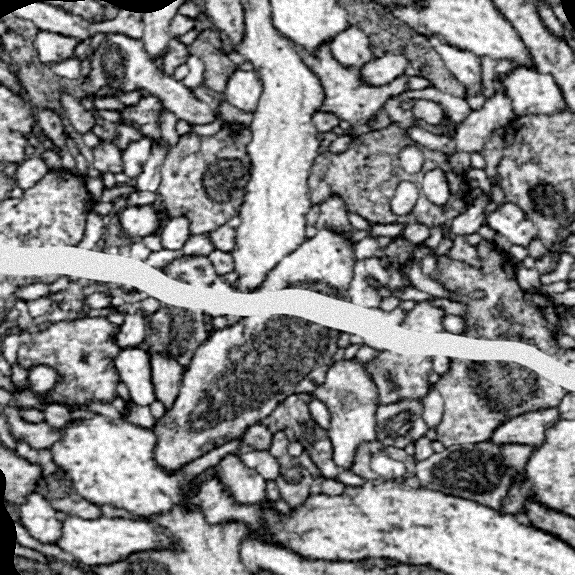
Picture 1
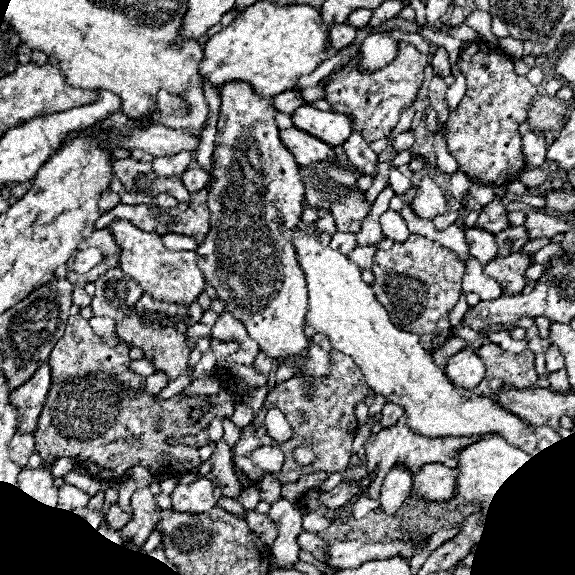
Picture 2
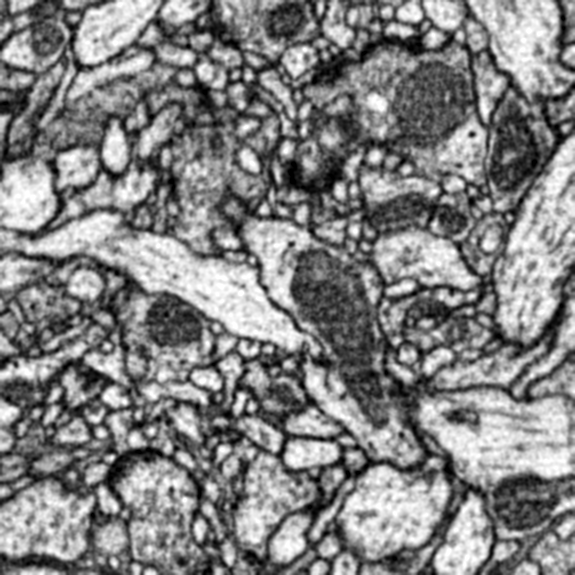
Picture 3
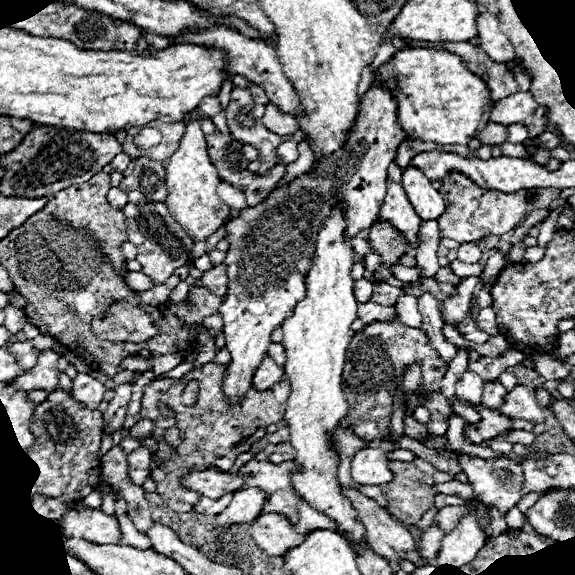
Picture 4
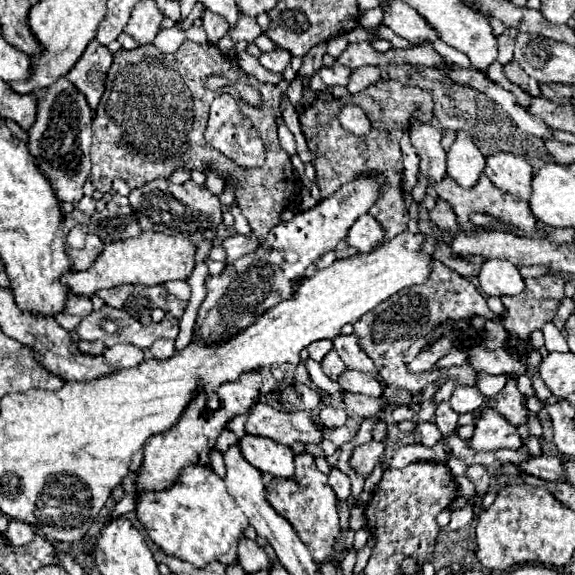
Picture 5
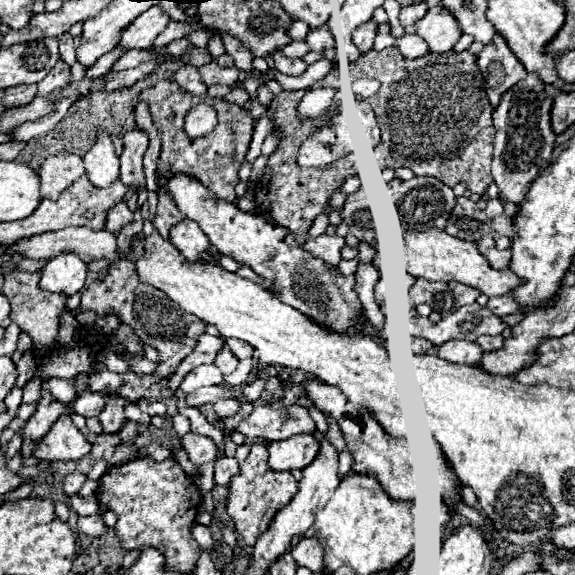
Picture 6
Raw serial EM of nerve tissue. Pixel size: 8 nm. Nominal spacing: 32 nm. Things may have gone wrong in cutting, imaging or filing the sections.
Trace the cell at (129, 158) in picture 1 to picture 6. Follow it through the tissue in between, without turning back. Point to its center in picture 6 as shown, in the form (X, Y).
(88, 404)

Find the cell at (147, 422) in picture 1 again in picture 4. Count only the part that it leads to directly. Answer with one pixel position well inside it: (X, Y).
(405, 153)

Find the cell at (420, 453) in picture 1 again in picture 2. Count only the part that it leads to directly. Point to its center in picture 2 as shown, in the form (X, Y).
(80, 298)

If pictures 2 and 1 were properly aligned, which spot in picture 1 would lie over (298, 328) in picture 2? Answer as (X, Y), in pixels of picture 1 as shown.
(316, 241)

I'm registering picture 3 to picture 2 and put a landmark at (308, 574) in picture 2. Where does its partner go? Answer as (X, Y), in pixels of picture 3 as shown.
(170, 24)

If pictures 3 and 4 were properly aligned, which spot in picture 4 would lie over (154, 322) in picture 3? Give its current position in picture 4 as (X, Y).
(376, 384)

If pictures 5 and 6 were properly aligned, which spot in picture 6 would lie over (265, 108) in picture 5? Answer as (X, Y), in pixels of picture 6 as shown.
(300, 111)

